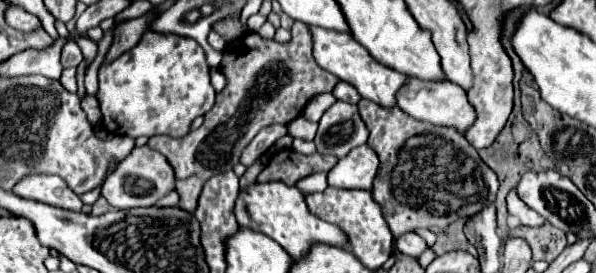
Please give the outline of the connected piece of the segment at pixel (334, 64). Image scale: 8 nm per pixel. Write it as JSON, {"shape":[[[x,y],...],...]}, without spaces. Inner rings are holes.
{"shape":[[[308,26],[312,32],[312,42],[314,42],[314,58],[318,62],[318,66],[322,66],[322,70],[332,72],[334,76],[338,76],[340,80],[352,84],[358,94],[366,100],[372,100],[380,106],[394,106],[396,104],[396,92],[400,90],[400,86],[406,82],[406,76],[376,62],[366,48],[362,48],[354,36],[350,32],[334,32],[334,30],[326,30],[326,28],[318,28],[318,26]]]}

